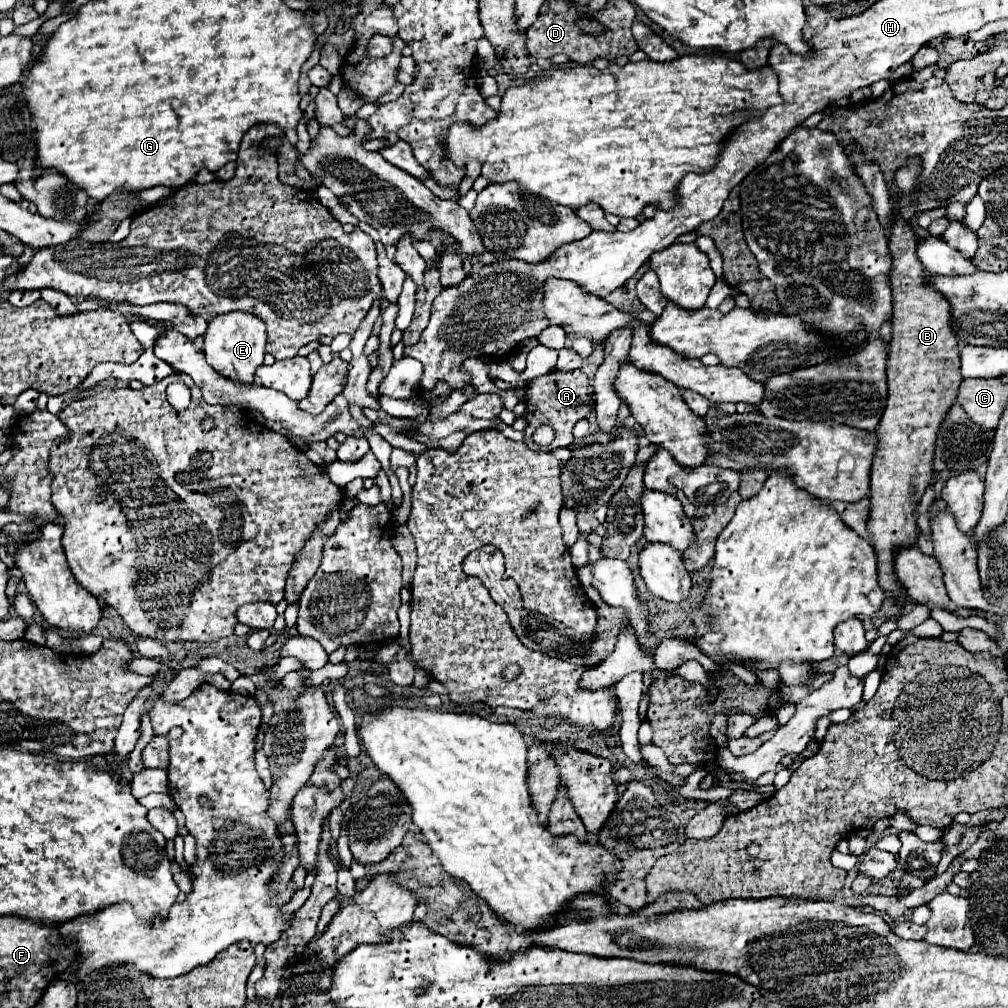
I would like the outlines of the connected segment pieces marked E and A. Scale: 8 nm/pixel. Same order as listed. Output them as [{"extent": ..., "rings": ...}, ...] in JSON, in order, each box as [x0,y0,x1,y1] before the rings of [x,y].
[{"extent":[204,312,266,384],"rings":[[[234,312],[218,316],[214,318],[214,322],[208,324],[208,330],[204,334],[206,362],[214,366],[214,370],[218,370],[222,376],[242,384],[254,382],[256,370],[264,364],[264,354],[266,354],[264,346],[266,346],[266,326],[252,314]]]},{"extent":[524,370,590,450],"rings":[[[554,370],[546,376],[540,376],[536,380],[530,382],[528,386],[528,394],[524,398],[524,404],[526,404],[526,420],[528,424],[534,424],[536,428],[544,422],[548,422],[554,432],[556,432],[556,438],[554,442],[548,446],[548,450],[554,450],[558,446],[568,446],[574,442],[572,438],[572,426],[586,418],[588,412],[590,412],[590,404],[588,404],[588,378],[586,374],[582,374],[580,370],[574,370],[574,372],[560,372],[560,370]]]}]

